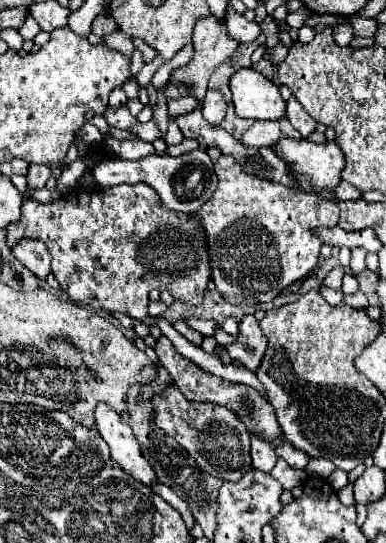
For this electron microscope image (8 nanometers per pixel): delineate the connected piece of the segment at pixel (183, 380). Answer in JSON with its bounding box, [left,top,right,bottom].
[155,335,283,447]

